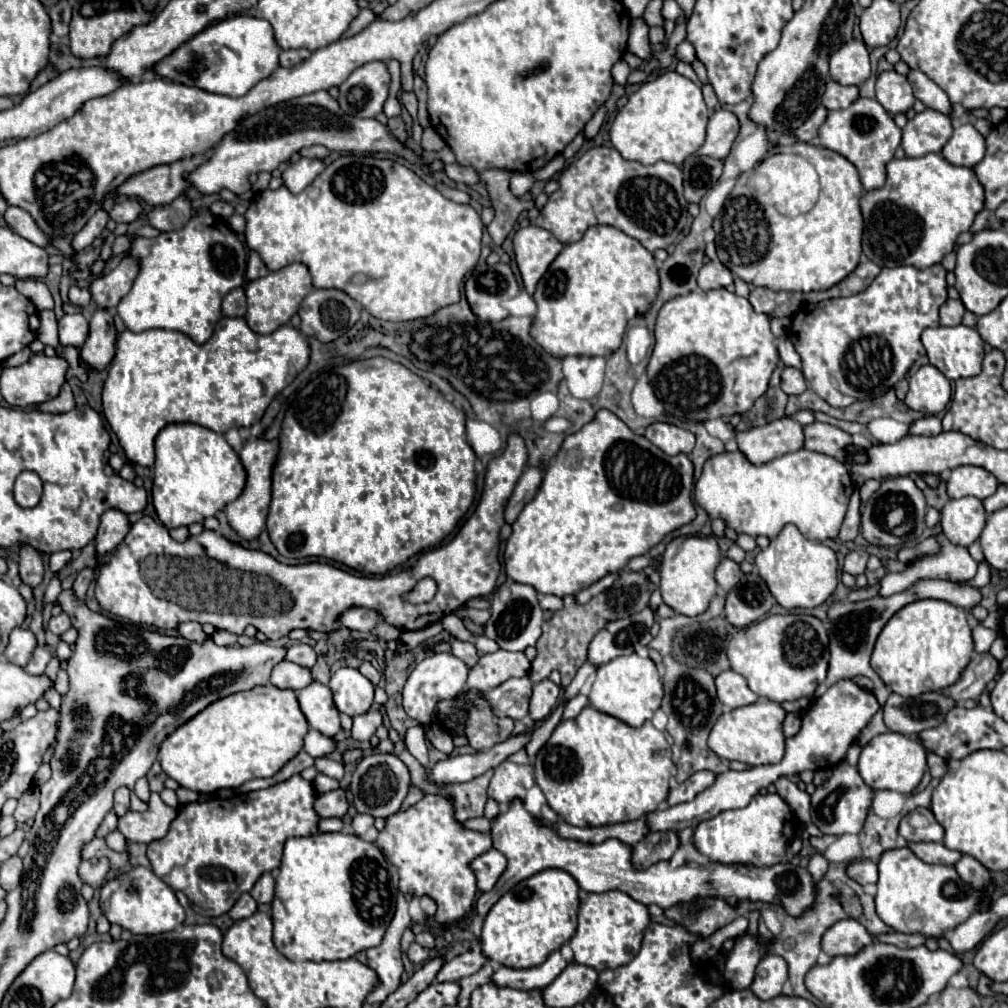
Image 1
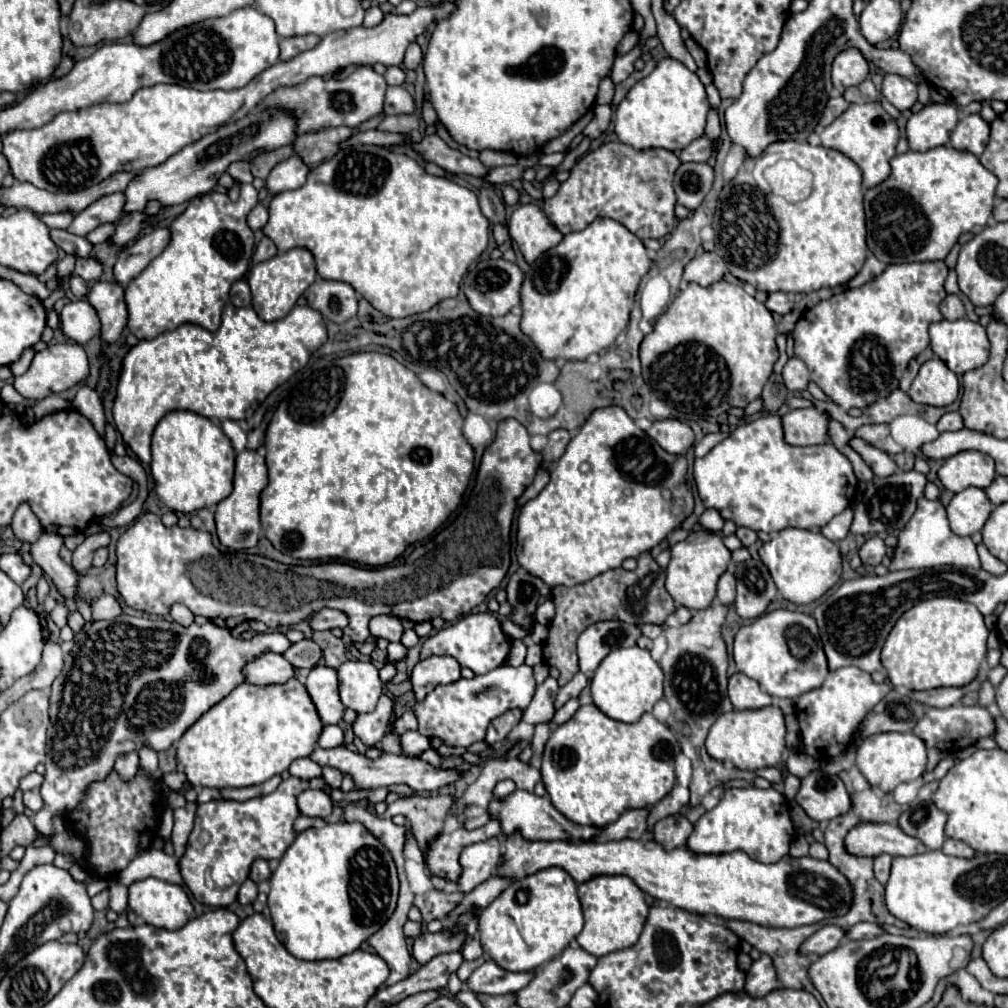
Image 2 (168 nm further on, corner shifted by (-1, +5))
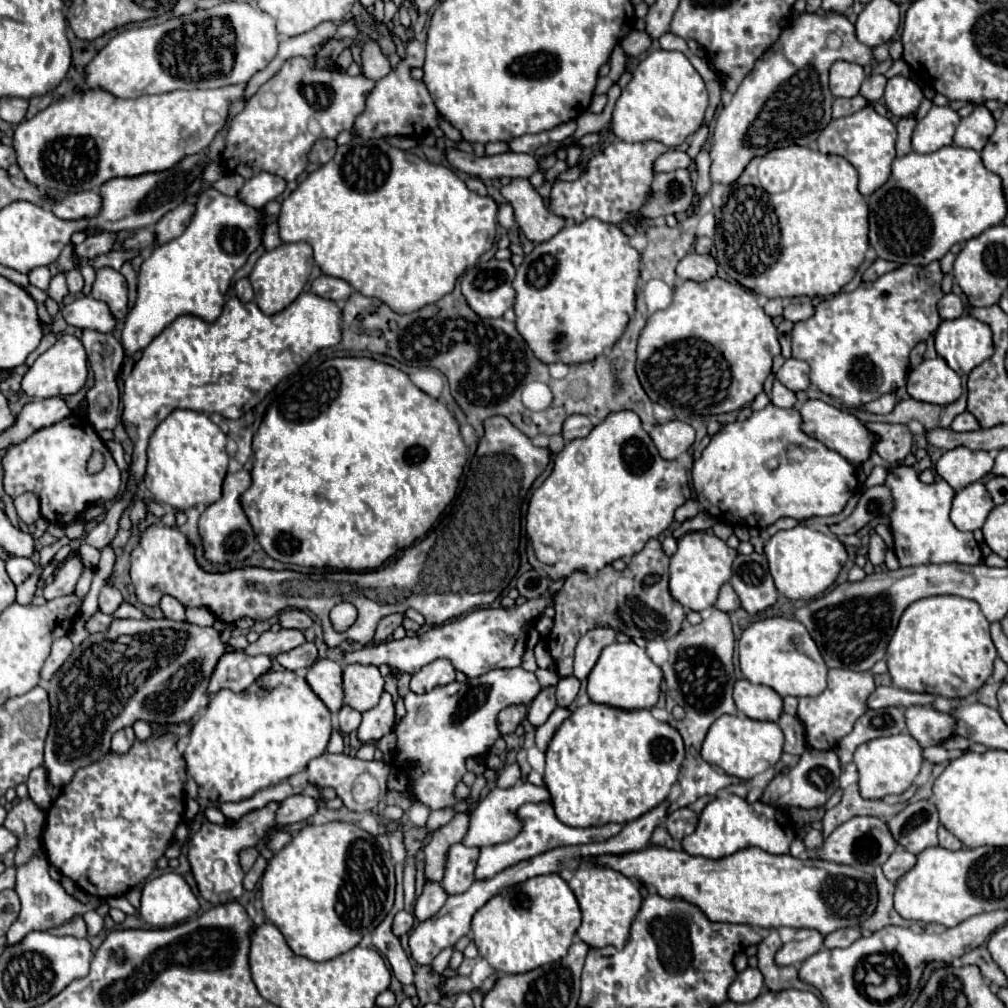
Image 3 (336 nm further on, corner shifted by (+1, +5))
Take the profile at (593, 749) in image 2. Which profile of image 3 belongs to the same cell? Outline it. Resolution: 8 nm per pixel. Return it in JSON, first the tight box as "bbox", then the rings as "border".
{"bbox":[543,703,685,827],"border":[[[587,703],[583,707],[579,707],[575,713],[571,713],[569,719],[563,721],[563,725],[557,729],[557,733],[553,735],[549,747],[547,747],[547,769],[543,775],[543,781],[551,793],[553,799],[553,809],[555,815],[561,823],[569,825],[569,827],[593,827],[593,825],[605,825],[605,823],[629,823],[637,817],[641,817],[643,813],[651,811],[653,807],[657,807],[659,803],[663,803],[671,791],[671,785],[677,781],[679,775],[679,767],[685,759],[685,751],[683,751],[683,739],[679,735],[677,729],[673,729],[669,723],[657,721],[649,709],[637,709],[637,711],[623,711],[623,709],[613,709],[607,705],[597,705],[597,703]]]}

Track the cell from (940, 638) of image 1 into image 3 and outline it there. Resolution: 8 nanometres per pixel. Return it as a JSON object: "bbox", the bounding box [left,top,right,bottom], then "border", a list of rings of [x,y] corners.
{"bbox":[885,595,995,699],"border":[[[937,595],[919,599],[905,609],[887,645],[885,659],[895,687],[961,699],[991,677],[995,657],[989,621],[979,613],[979,605],[963,597]]]}

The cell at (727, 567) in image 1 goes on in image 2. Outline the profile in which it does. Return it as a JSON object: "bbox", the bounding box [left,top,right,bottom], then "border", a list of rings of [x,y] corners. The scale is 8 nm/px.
{"bbox":[717,571,735,605],"border":[[[727,571],[721,575],[719,585],[717,585],[717,599],[723,605],[731,605],[735,601],[735,577]]]}

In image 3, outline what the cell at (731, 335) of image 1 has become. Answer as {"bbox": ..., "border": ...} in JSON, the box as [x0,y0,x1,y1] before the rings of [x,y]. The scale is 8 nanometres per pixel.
{"bbox":[637,277,779,421],"border":[[[719,277],[705,283],[683,281],[673,291],[673,303],[663,311],[655,311],[641,331],[637,343],[637,375],[651,401],[673,409],[677,419],[687,421],[691,417],[719,415],[749,405],[763,391],[773,357],[779,353],[777,329],[751,291]]]}

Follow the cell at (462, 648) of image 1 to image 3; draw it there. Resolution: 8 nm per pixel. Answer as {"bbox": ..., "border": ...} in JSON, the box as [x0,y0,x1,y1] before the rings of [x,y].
{"bbox":[345,599,551,677],"border":[[[531,599],[513,609],[477,609],[459,619],[453,619],[441,627],[433,627],[421,637],[403,637],[401,641],[383,641],[373,647],[363,647],[361,651],[345,653],[345,663],[363,663],[363,665],[383,665],[387,663],[391,669],[399,669],[405,673],[417,673],[421,667],[431,661],[445,657],[453,663],[457,671],[463,671],[467,677],[479,677],[491,669],[503,667],[519,667],[521,655],[525,653],[527,633],[525,625],[537,623],[541,611],[551,605],[551,599]]]}

